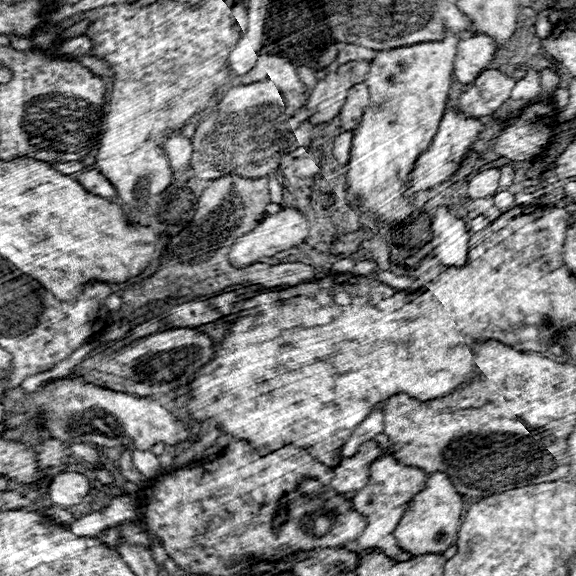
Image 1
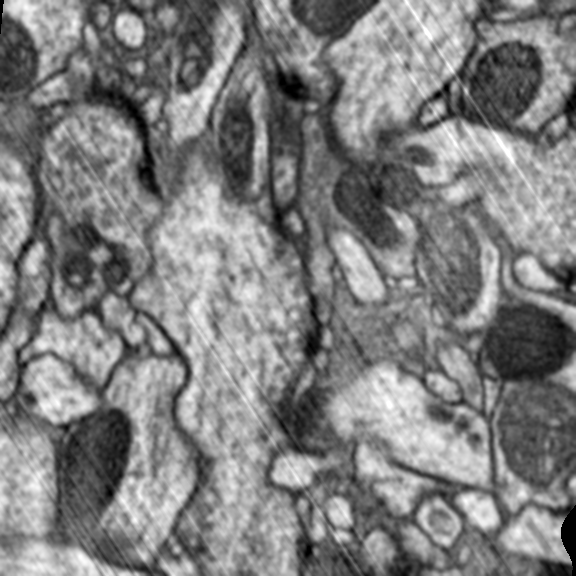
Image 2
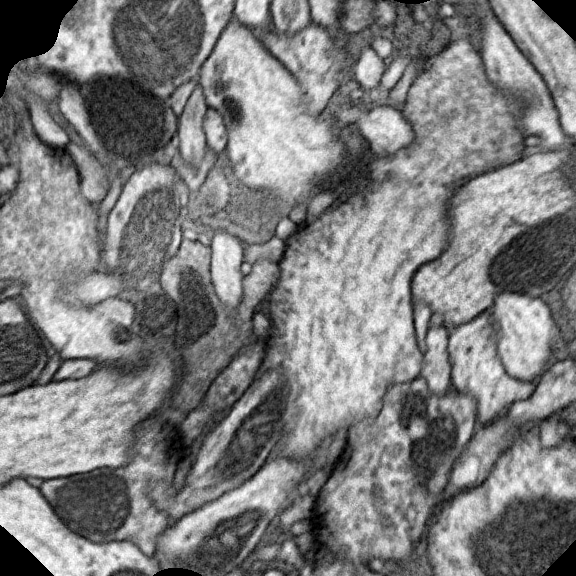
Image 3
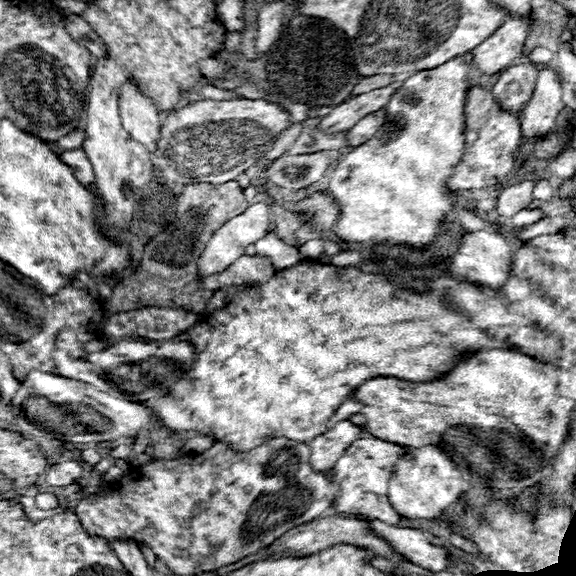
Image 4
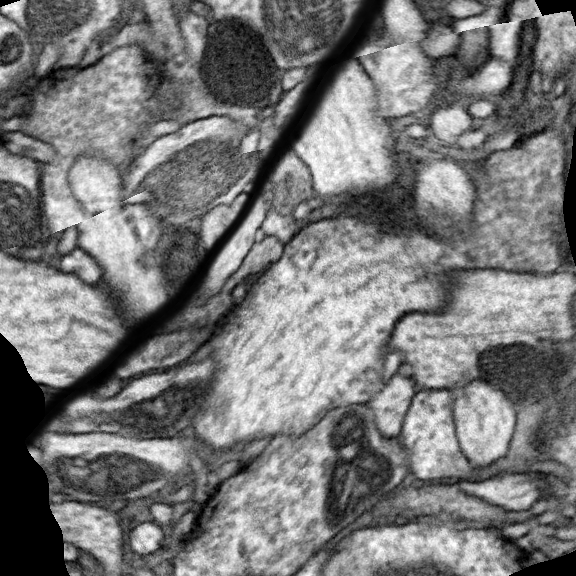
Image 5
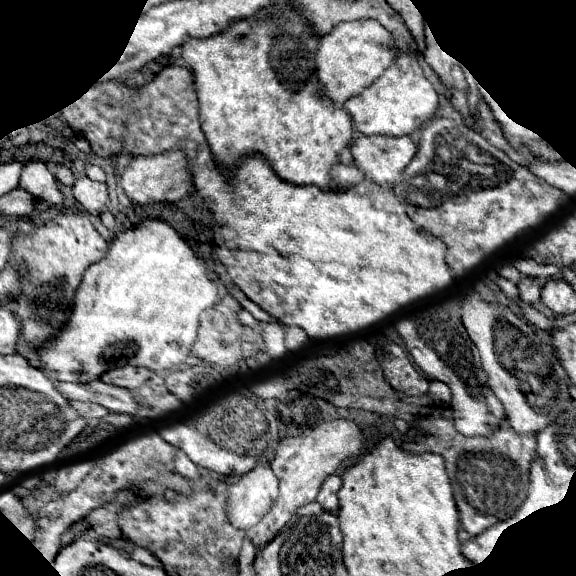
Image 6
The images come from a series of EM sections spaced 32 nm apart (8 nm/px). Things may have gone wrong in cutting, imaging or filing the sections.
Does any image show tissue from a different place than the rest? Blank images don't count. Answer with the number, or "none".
none

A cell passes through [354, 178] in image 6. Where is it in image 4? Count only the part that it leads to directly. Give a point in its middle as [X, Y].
[352, 407]

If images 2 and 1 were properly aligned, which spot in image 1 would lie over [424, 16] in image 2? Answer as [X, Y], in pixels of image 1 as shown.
[0, 206]

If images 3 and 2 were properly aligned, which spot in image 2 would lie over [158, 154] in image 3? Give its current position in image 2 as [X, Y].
[482, 335]

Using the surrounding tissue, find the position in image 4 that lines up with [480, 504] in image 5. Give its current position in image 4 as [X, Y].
[390, 547]

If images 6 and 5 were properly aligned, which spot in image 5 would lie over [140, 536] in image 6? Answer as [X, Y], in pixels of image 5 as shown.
[113, 61]

